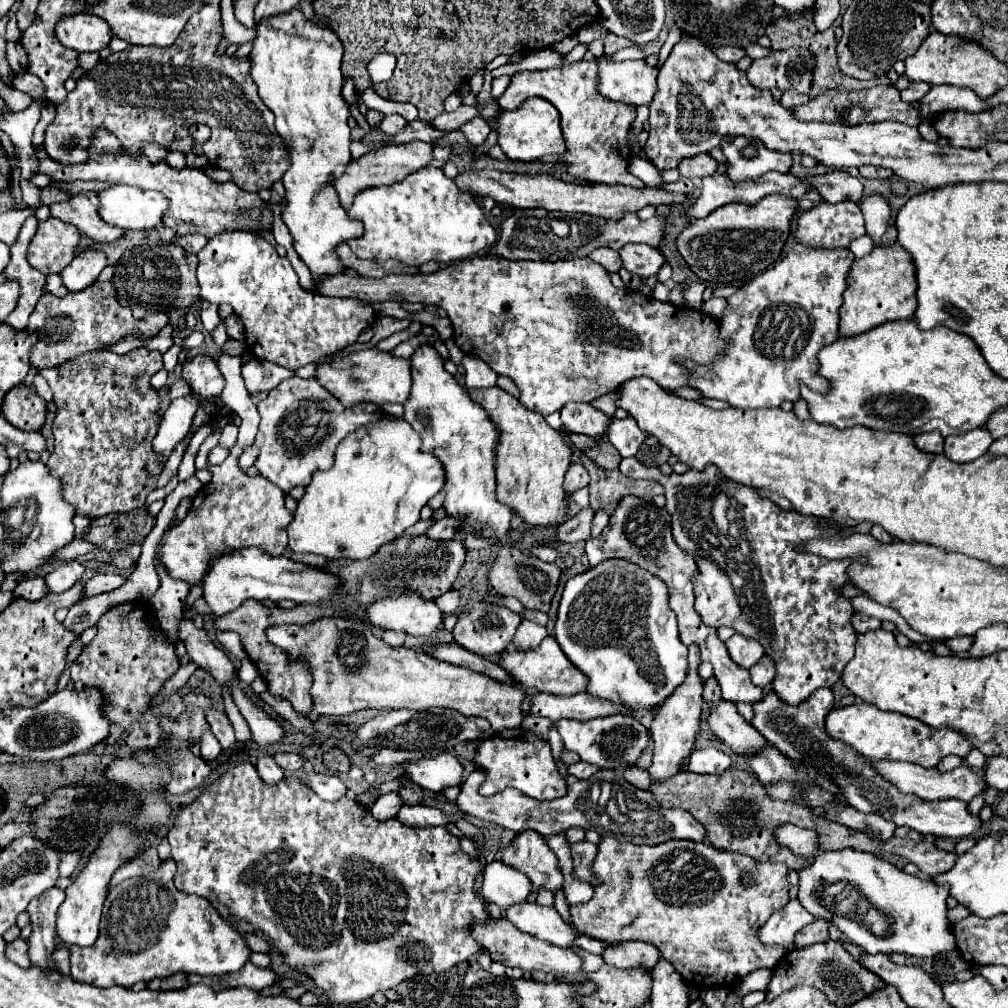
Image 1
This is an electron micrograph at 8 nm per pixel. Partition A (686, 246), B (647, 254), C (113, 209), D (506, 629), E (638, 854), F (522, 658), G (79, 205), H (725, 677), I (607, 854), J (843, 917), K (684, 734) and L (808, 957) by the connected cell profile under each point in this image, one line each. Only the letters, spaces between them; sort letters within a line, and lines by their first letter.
A
B
C
D
E I
F
G
H
J
K
L

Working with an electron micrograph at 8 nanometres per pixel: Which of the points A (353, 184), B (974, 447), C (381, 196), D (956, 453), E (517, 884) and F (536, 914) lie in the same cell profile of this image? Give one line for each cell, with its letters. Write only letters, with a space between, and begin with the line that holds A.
A
B D
C
E
F

